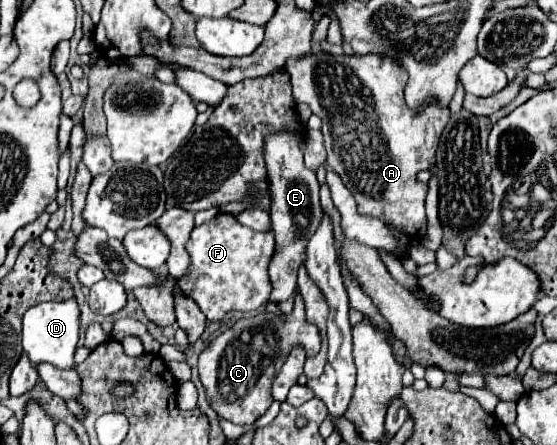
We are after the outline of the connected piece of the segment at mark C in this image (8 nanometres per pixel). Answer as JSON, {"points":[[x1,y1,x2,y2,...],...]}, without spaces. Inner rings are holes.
{"points":[[296,291,292,313,258,313,254,317,238,319,230,329,220,333,198,359,200,379,206,387,212,409,238,425,254,423,266,413,274,403,272,399,272,381,276,379,280,367,294,347,304,347,306,355,312,357,320,351,322,337,316,325,308,323,304,315,304,299]]}

